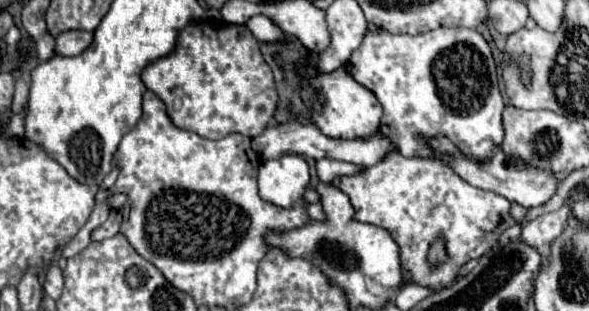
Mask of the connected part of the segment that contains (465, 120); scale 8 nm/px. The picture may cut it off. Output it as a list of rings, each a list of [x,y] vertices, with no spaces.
[[[438,27],[420,35],[392,35],[384,29],[380,33],[368,31],[364,43],[352,53],[348,69],[352,77],[360,85],[370,89],[380,101],[384,109],[380,131],[404,157],[440,157],[446,161],[446,157],[442,155],[430,155],[430,145],[424,143],[424,139],[444,135],[456,145],[462,155],[484,163],[492,157],[494,149],[500,149],[504,141],[504,101],[498,89],[496,65],[486,39],[476,29]]]

